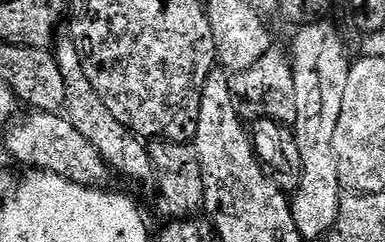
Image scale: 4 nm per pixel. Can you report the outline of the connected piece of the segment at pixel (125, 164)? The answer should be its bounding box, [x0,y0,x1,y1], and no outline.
[54,36,153,181]

